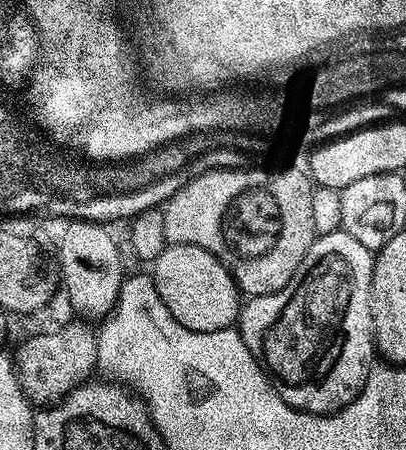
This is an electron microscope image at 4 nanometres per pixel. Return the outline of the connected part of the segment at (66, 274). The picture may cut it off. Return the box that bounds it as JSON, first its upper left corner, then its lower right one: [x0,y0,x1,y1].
[57,220,123,319]

